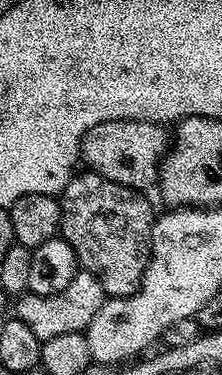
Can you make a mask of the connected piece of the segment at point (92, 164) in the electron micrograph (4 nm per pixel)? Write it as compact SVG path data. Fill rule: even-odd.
M118 120L101 122L83 136L79 147L82 163L90 171L109 182L117 182L126 188L147 190L159 179L163 157L169 151L169 132L162 124L150 124L144 120Z

